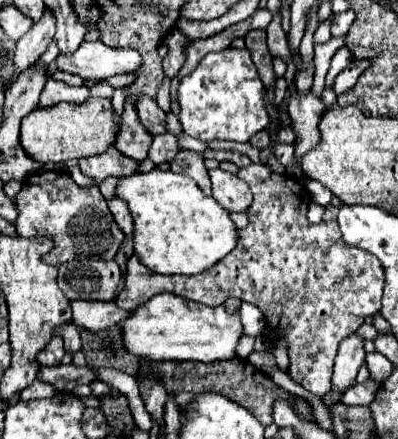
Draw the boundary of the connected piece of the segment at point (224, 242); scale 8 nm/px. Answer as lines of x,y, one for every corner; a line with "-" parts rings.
158,167
150,173
134,173
120,179
116,195
128,203
134,217
134,255
154,273
198,275
222,261
236,247
238,229
230,213
184,175

